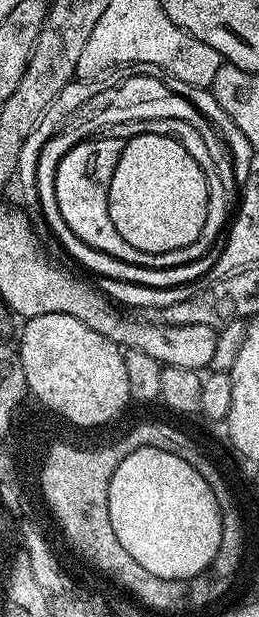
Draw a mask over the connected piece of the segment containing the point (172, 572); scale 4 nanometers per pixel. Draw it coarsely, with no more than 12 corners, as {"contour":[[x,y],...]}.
{"contour":[[155,444],[108,489],[122,548],[195,580],[224,515],[212,485]]}

